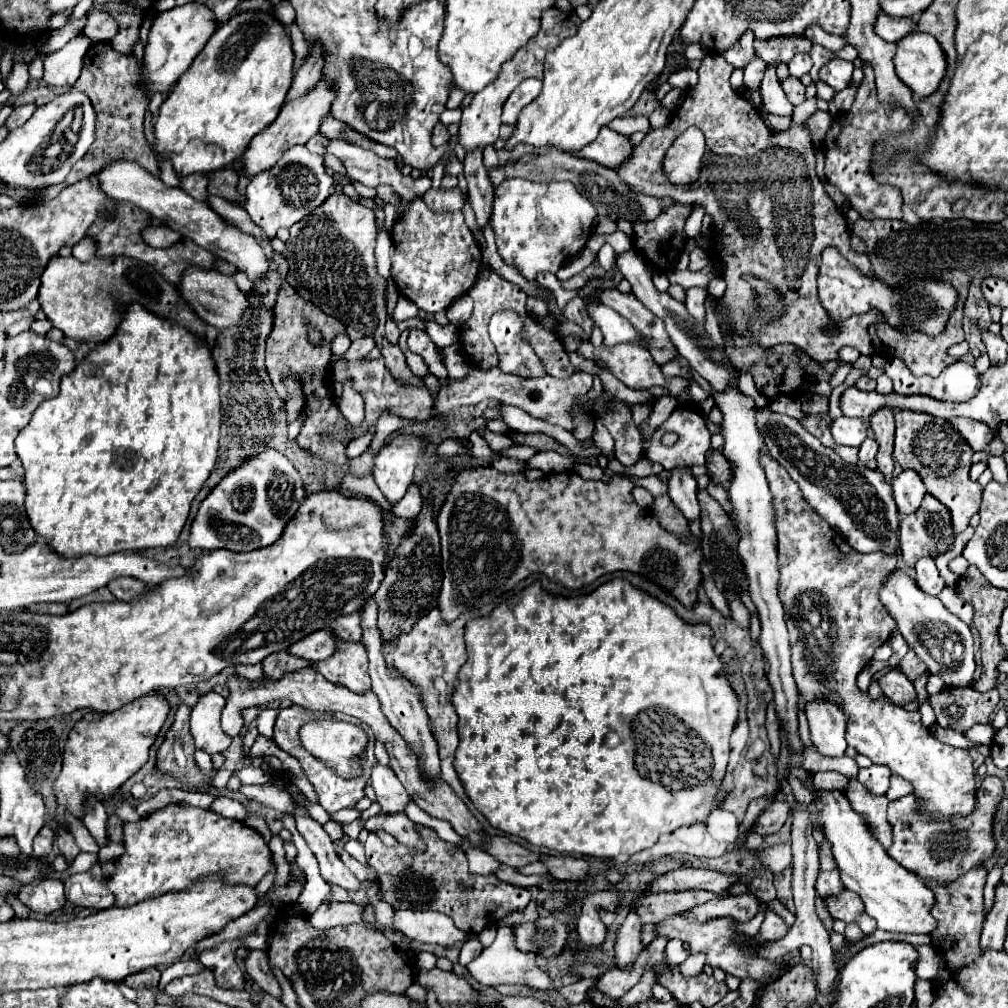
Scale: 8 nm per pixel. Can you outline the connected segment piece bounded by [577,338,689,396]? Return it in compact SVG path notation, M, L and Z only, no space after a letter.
M579 338L579 348L577 348L577 352L579 352L581 356L589 358L589 360L601 360L613 376L617 376L625 386L635 388L635 390L651 388L651 386L665 386L665 388L669 388L669 392L671 392L673 396L677 396L681 390L685 390L685 388L689 386L689 382L683 380L683 378L663 378L661 368L653 362L649 350L643 348L643 346L611 346L611 348L599 346L599 348L595 348L591 342L583 342L583 340Z

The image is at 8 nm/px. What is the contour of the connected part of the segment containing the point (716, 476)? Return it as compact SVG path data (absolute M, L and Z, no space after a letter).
M709 448L705 454L705 466L707 466L707 474L711 476L711 480L715 484L727 486L733 478L733 466L727 462L727 458L723 456L721 450L713 450Z

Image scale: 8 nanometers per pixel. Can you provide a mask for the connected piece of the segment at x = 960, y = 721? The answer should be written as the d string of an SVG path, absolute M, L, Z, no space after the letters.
M949 686L941 694L931 696L929 702L935 710L939 726L965 734L971 726L989 722L989 716L999 702L999 692L997 688L989 692L977 692L973 686L967 688Z

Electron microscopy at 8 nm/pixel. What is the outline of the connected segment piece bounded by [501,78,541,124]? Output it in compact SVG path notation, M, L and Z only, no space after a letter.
M529 78L529 80L523 80L513 92L511 96L507 98L507 102L503 104L503 116L501 116L501 122L503 124L513 124L517 122L517 116L519 112L529 104L533 102L541 92L541 80L535 80L535 78Z

